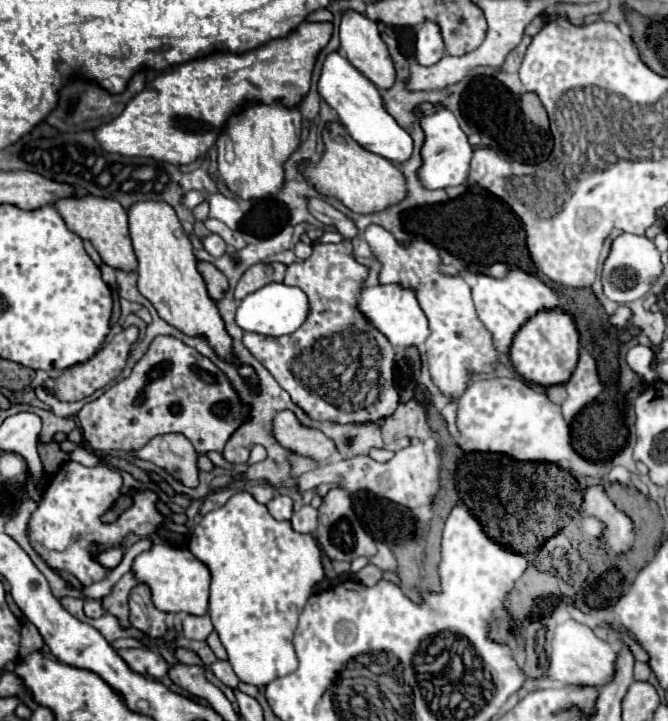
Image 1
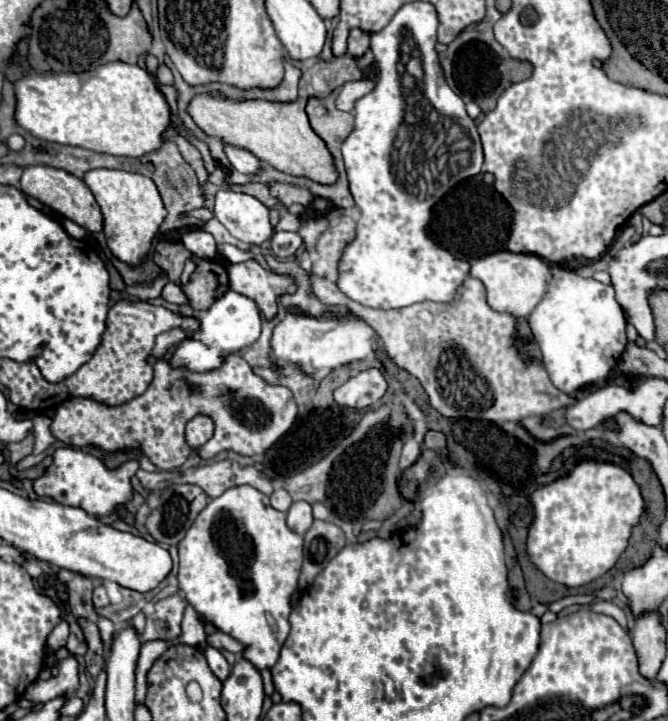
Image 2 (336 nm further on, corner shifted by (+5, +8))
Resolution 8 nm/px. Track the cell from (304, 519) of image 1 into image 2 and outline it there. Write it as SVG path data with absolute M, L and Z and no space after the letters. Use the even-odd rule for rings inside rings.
M294 502L288 510L288 528L296 534L304 536L306 530L312 526L312 506L308 502Z

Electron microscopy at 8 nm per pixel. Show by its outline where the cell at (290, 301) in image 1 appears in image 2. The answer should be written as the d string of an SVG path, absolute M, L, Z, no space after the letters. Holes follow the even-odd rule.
M228 290L200 316L198 330L190 332L182 342L176 344L176 350L168 360L170 368L186 368L190 372L216 370L224 364L226 356L254 344L260 336L260 326L262 326L262 318L256 302L244 298L242 294L236 294L234 290Z

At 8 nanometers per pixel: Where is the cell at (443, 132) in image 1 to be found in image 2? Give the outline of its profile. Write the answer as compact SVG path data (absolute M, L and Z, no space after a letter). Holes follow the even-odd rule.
M408 2L382 32L370 36L370 50L380 70L378 82L370 94L356 102L354 128L342 144L348 190L354 198L354 206L360 210L360 218L356 222L354 240L346 244L340 254L336 286L344 296L368 308L398 310L426 300L450 302L458 286L470 274L470 264L454 258L446 248L436 244L428 232L432 208L458 182L480 174L484 162L476 122L466 114L462 98L446 84L438 62L434 50L436 28L438 16L430 2Z

